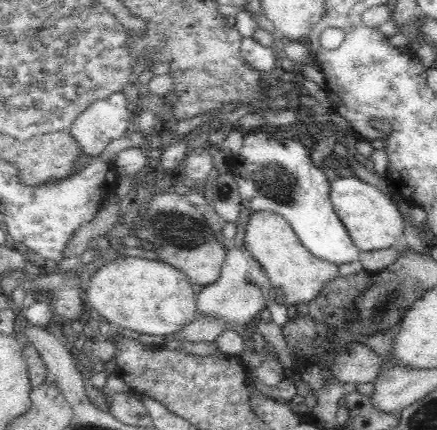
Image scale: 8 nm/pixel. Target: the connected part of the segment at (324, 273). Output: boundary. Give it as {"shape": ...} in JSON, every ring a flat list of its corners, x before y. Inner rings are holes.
{"shape":[[264,210,250,211,249,217,244,227,243,247,262,266,269,277,271,281,271,289,268,291,270,298,292,309,300,301,308,303,314,299,325,283,338,277,338,265,310,254,300,244,292,226,284,218,274,212]]}

